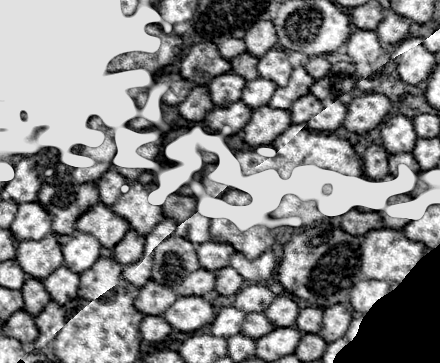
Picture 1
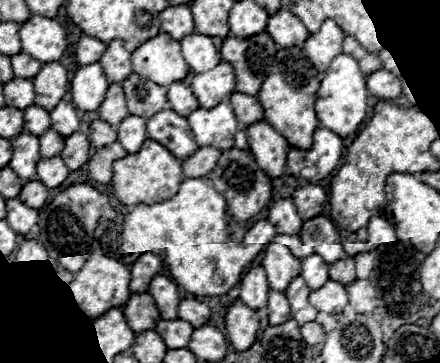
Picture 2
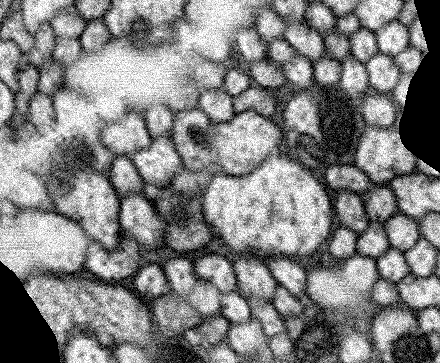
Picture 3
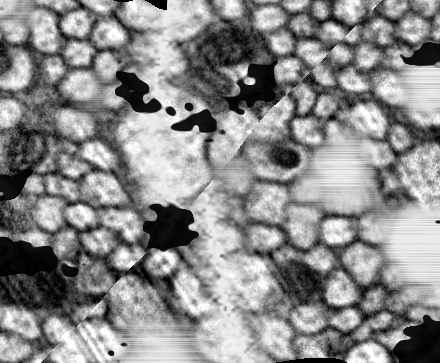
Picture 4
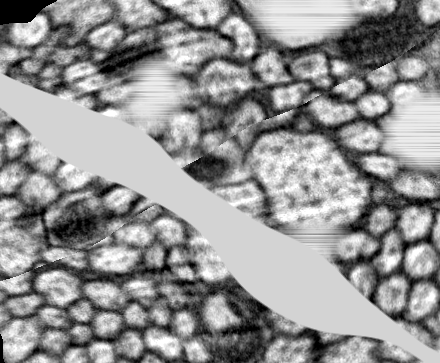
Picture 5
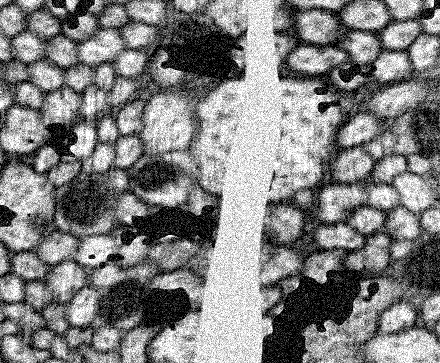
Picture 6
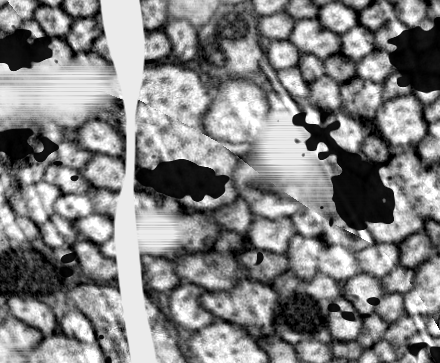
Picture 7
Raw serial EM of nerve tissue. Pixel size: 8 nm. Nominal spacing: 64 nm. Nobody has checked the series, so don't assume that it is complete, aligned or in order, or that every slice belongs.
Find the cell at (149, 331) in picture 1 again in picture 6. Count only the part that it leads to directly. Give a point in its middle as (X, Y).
(47, 157)

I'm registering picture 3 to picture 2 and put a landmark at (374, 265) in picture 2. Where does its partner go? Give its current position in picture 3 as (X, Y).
(190, 345)

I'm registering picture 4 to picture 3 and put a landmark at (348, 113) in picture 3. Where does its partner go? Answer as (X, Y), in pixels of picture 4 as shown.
(237, 35)

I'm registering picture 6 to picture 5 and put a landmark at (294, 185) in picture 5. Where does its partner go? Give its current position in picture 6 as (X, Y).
(225, 132)

